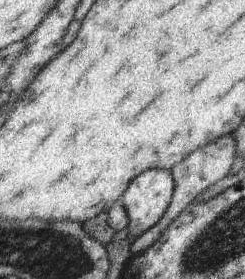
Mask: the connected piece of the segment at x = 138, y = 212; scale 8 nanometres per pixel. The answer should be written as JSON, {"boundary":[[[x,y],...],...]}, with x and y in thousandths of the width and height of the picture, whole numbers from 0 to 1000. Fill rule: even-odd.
{"boundary":[[[629,606],[580,620],[535,652],[494,720],[514,735],[539,803],[531,846],[567,857],[592,832],[616,828],[686,763],[718,695],[718,631],[702,613]]]}

